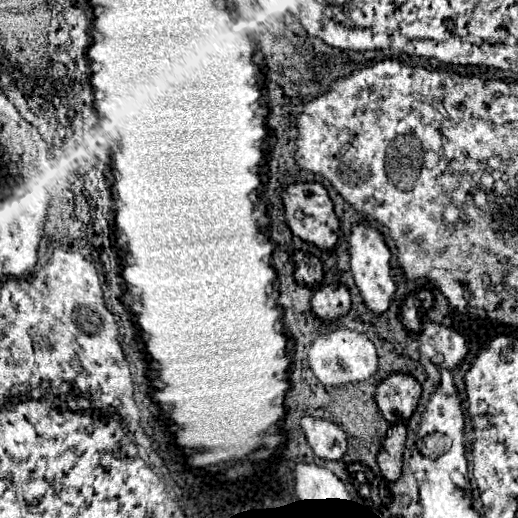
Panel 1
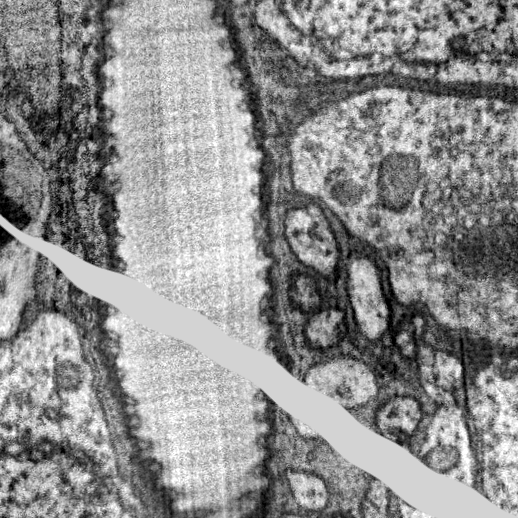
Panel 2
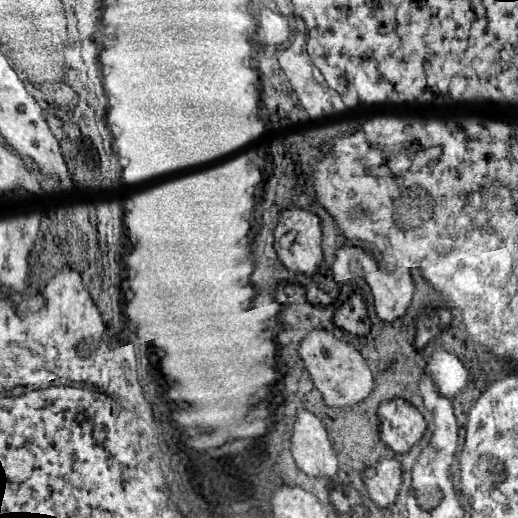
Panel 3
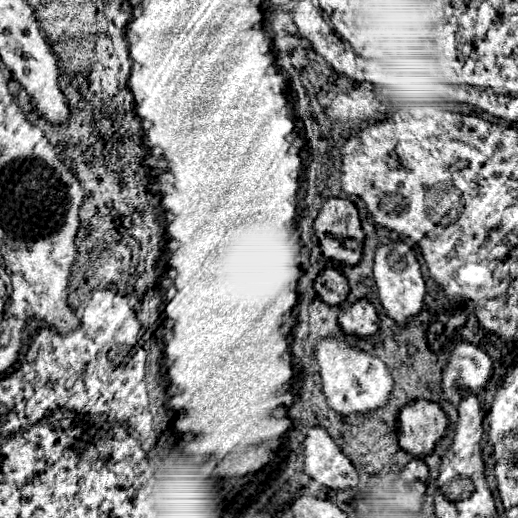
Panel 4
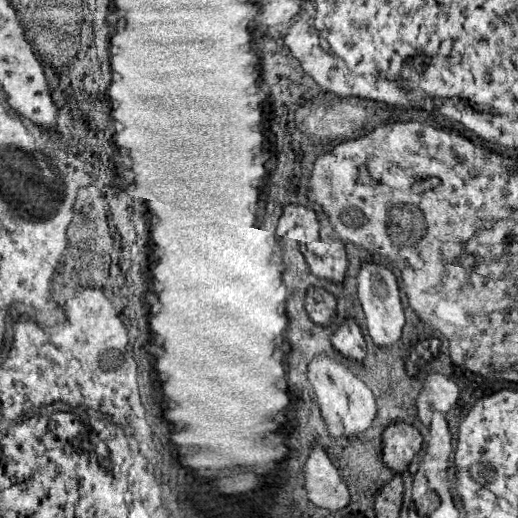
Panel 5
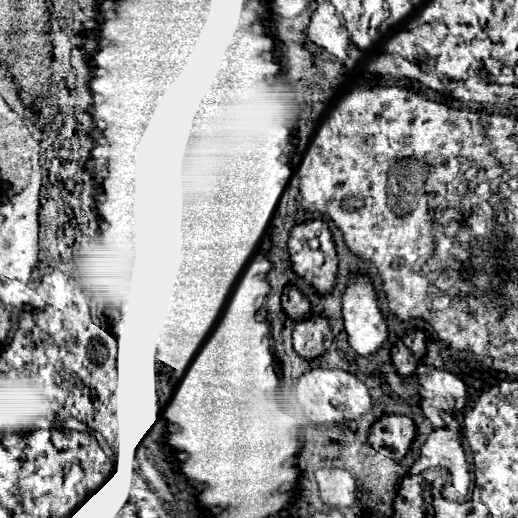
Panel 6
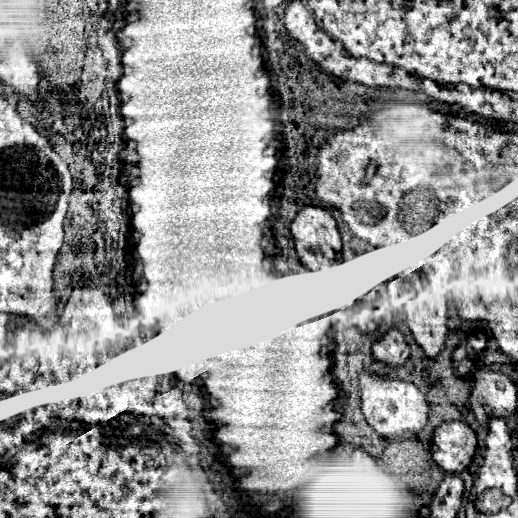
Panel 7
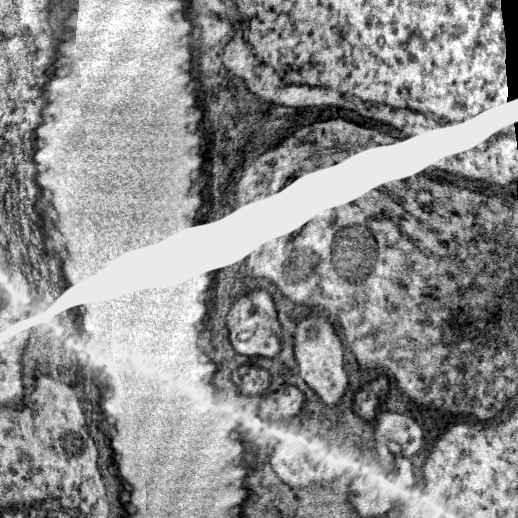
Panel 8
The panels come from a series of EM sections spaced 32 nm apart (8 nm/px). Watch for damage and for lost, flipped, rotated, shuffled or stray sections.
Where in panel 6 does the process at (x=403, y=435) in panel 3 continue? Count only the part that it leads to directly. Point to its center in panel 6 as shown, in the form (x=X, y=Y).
(x=391, y=437)

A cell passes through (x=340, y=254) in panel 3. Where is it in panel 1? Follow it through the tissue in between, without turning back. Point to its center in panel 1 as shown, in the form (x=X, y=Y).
(x=370, y=255)

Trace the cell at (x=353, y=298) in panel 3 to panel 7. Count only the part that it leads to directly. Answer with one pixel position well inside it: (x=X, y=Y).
(x=393, y=348)

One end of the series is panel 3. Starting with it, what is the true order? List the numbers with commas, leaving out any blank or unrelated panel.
3, 5, 4, 7, 8, 1, 2, 6

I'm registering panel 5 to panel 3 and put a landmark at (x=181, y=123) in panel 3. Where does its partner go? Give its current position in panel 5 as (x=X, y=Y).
(x=177, y=101)

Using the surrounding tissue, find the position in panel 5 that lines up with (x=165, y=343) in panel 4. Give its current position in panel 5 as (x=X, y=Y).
(x=154, y=357)

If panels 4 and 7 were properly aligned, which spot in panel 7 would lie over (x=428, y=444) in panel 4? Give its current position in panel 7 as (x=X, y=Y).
(x=459, y=459)

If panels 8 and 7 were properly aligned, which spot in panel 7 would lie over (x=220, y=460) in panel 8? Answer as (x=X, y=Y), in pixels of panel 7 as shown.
(x=316, y=402)

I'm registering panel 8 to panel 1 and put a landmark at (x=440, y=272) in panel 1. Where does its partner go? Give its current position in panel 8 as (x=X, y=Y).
(x=395, y=365)

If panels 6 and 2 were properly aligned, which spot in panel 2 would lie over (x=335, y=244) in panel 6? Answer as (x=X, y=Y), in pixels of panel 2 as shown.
(x=334, y=233)

